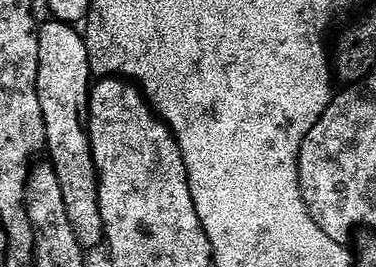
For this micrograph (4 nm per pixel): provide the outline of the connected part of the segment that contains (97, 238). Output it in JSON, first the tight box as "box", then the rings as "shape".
{"box":[37,19,105,251],"shape":[[[49,19],[46,25],[44,22],[38,28],[39,75],[37,76],[37,90],[39,91],[39,107],[43,107],[43,119],[45,120],[47,157],[55,175],[59,175],[59,188],[63,190],[63,203],[67,203],[67,219],[71,223],[71,231],[82,249],[92,251],[97,244],[105,241],[105,224],[103,223],[103,211],[99,207],[97,168],[89,138],[89,90],[91,88],[89,56],[84,36],[78,30],[76,33],[73,29],[76,28],[72,24],[56,19]]]}

